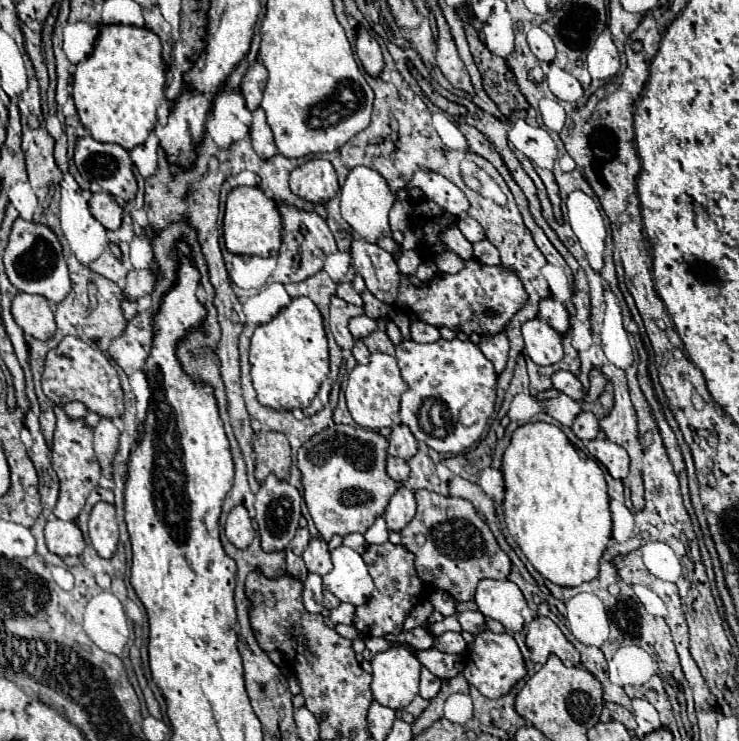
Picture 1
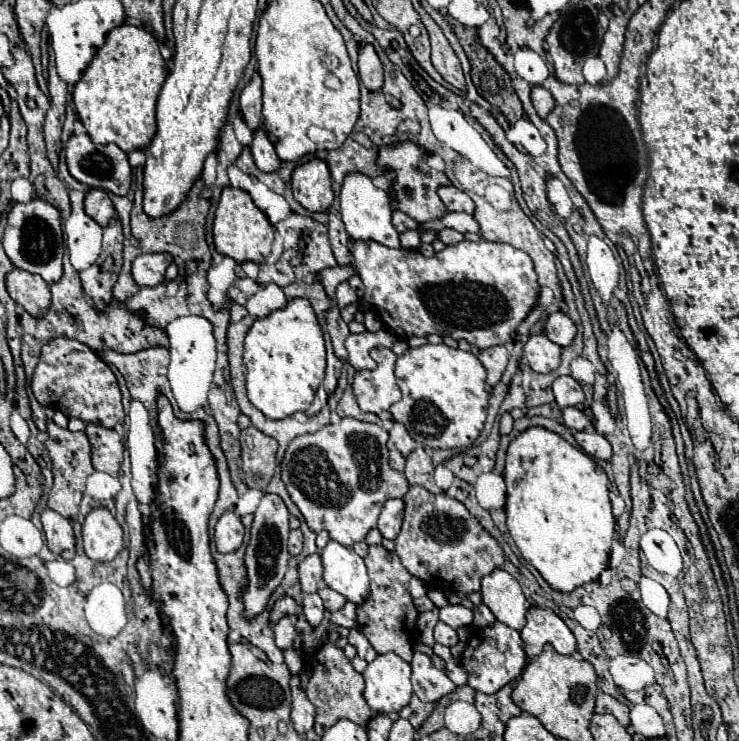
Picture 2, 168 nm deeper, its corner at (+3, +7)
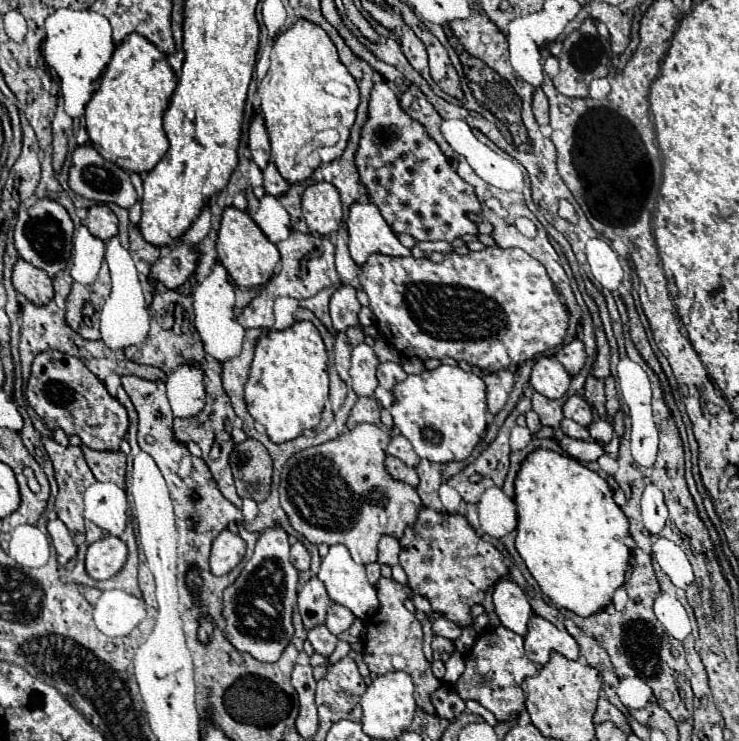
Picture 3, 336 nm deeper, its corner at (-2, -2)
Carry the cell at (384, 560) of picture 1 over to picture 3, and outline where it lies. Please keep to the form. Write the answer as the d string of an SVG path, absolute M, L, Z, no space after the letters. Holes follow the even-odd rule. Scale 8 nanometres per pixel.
M381 577L377 583L377 595L379 595L379 613L375 615L377 627L367 627L365 635L365 653L363 661L369 667L369 671L377 675L385 675L391 671L405 671L411 675L415 683L415 701L417 707L429 715L435 715L435 707L431 703L431 695L443 685L433 673L431 673L431 663L423 655L423 631L421 623L415 619L411 611L405 609L403 601L407 597L413 597L409 585L399 585L395 579L385 579Z

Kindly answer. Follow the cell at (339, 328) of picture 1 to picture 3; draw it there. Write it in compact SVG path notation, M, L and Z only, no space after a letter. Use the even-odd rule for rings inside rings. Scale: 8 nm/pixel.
M337 333L335 337L335 367L339 373L339 379L349 385L349 357L351 357L351 343L345 333Z

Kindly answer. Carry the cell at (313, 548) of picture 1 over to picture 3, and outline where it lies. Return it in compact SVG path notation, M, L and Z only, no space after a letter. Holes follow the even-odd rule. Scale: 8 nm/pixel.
M311 577L301 587L299 605L297 605L307 631L325 623L325 613L327 613L329 605L331 605L331 599L325 593L325 585L321 585L321 581L317 577Z

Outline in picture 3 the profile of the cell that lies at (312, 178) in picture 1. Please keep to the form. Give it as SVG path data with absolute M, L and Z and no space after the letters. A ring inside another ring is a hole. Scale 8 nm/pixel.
M321 181L307 187L301 197L301 207L311 231L319 235L331 235L339 229L343 219L341 199L331 183Z

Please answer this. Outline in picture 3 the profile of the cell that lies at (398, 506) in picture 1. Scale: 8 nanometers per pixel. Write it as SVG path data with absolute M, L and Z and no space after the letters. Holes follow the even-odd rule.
M381 537L379 541L379 553L377 553L377 563L379 565L389 565L389 567L395 567L397 565L397 555L401 551L401 545L395 537Z

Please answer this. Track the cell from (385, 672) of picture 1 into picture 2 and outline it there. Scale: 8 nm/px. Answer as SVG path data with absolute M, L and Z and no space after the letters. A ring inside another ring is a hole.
M388 652L376 656L376 660L372 660L364 670L364 698L368 706L382 714L400 712L400 708L404 708L412 698L410 676L412 666L398 654Z

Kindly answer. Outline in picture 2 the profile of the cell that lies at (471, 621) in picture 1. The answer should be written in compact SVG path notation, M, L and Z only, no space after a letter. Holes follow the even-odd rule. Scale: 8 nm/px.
M444 606L440 608L440 622L452 626L452 628L460 628L460 626L468 626L472 624L472 610L466 606Z

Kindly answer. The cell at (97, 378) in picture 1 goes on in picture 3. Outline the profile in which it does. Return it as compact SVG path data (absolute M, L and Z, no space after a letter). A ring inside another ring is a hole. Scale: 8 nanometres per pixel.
M61 351L39 353L31 365L25 397L47 427L53 423L53 427L61 427L65 435L81 437L83 445L89 449L119 451L119 445L129 427L127 411L107 393L105 385L97 381L89 369L85 369L81 359L69 357Z

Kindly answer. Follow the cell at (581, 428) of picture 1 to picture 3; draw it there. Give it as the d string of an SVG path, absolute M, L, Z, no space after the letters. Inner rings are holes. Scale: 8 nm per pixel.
M563 419L561 421L561 429L565 431L565 435L573 437L573 439L587 439L589 437L589 431L581 425L577 425L575 421L569 421L569 419Z

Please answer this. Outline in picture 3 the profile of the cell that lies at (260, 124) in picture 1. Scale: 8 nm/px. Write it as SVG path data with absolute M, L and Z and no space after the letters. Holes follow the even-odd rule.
M273 163L267 165L267 169L263 171L263 185L265 185L265 191L267 195L273 195L273 197L283 197L289 189L289 183L277 173L277 167Z

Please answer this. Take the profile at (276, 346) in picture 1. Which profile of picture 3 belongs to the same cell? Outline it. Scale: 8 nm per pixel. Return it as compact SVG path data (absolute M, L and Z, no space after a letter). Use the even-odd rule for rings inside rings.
M297 321L289 329L267 331L259 337L249 371L249 381L245 385L245 405L255 423L265 427L265 433L273 443L285 443L297 439L305 429L317 429L327 399L329 399L327 351L319 331L311 321Z

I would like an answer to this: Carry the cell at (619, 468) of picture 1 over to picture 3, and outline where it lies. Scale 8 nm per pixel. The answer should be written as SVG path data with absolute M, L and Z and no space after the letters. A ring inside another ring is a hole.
M561 437L561 439L557 439L557 443L563 451L567 451L569 457L573 457L581 463L583 461L597 461L603 455L603 447L595 441L577 441L571 437Z

